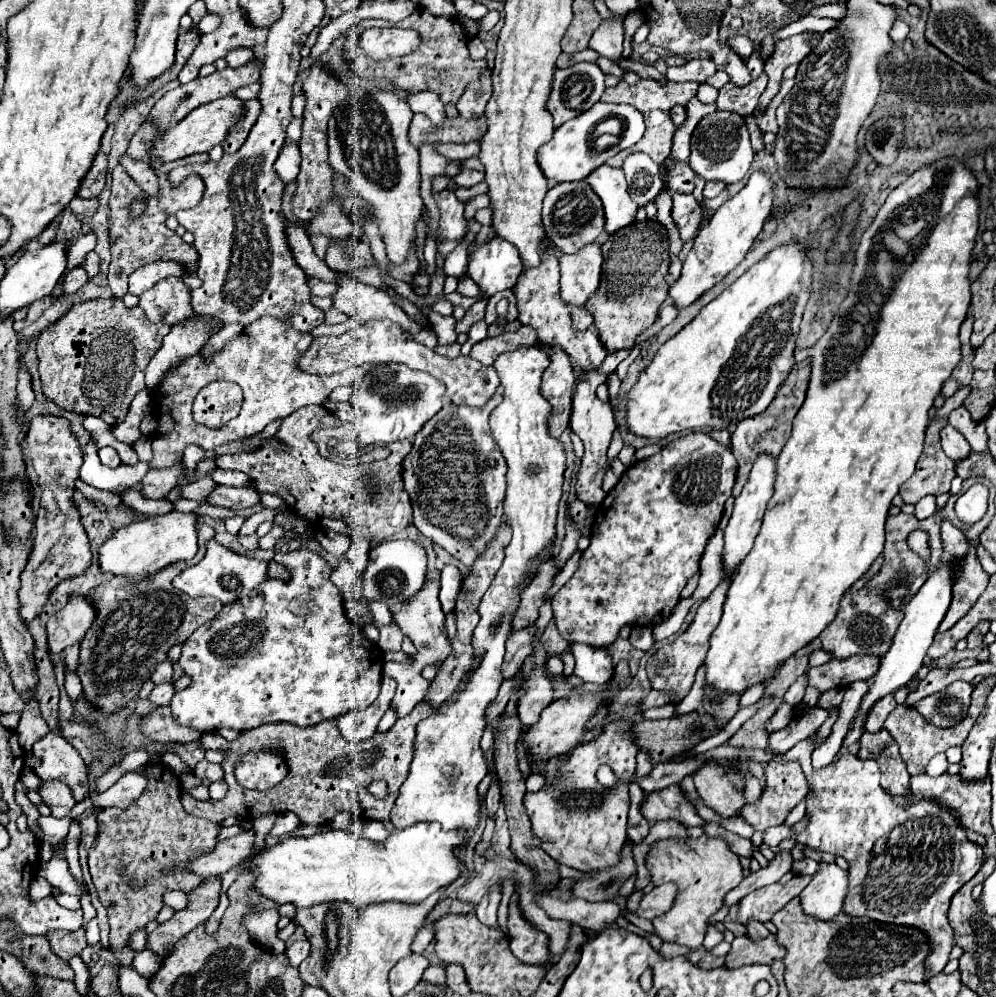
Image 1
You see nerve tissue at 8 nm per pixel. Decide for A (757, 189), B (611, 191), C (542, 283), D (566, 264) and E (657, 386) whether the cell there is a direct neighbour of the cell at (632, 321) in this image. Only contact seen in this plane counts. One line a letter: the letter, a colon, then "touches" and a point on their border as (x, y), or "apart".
A: touches (667, 292)
B: touches (622, 227)
C: touches (600, 338)
D: touches (600, 276)
E: apart

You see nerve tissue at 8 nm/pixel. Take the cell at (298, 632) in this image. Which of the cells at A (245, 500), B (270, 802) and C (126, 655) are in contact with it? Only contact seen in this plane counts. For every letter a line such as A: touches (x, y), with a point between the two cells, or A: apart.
A: apart
B: touches (287, 722)
C: touches (202, 624)

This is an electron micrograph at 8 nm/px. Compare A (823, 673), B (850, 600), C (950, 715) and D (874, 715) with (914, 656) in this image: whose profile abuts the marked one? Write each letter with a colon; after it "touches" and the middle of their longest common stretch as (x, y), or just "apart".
A: touches (876, 670)
B: touches (895, 633)
C: apart
D: touches (872, 706)

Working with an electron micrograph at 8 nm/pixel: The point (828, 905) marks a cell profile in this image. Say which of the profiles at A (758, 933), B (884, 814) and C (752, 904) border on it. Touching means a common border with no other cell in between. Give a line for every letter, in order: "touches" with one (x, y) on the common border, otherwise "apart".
A: apart
B: touches (846, 890)
C: touches (805, 885)

